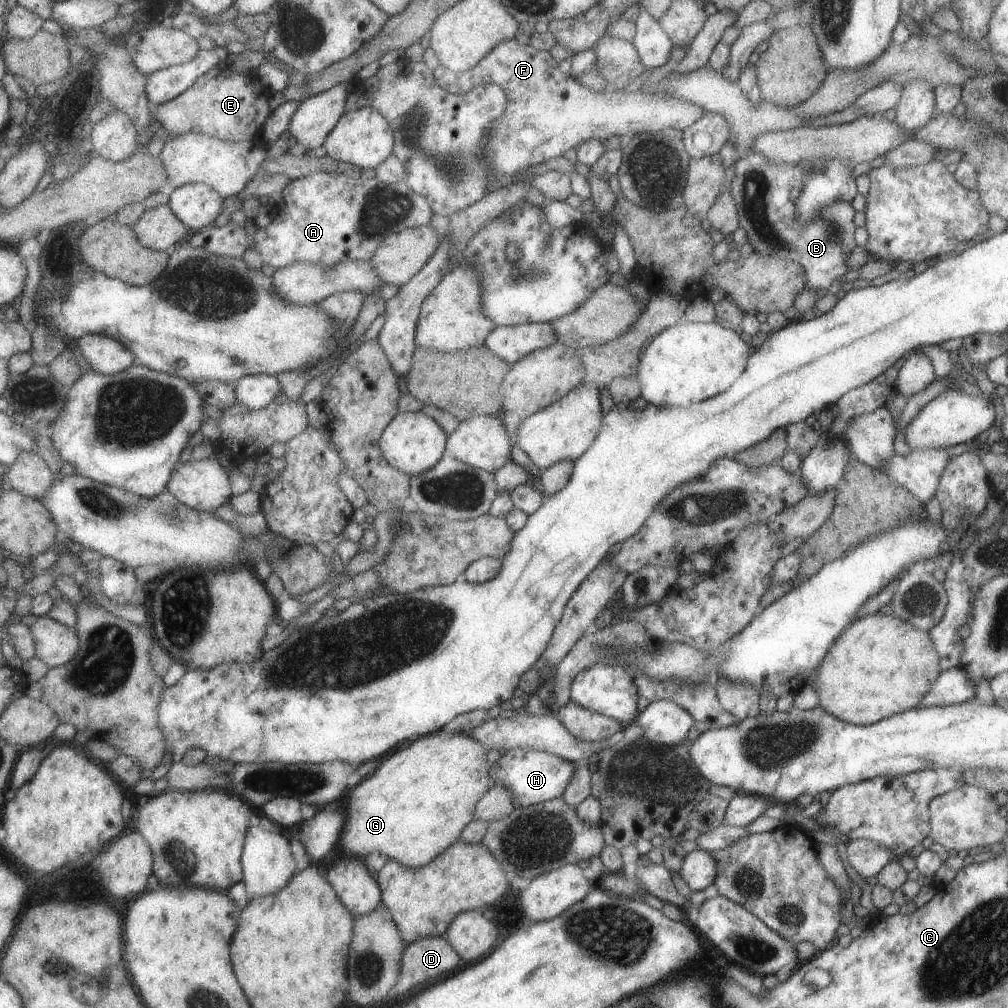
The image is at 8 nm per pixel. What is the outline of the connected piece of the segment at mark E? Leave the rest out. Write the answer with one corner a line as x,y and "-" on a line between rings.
222,63
211,68
207,74
197,80
197,83
192,88
189,88
187,92
183,92
177,99
156,106
155,112
152,114
160,123
163,131
174,136
195,133
223,141
256,142
262,128
265,127
274,112
269,106
270,97
271,91
263,84
256,70
237,72
231,70
226,63

